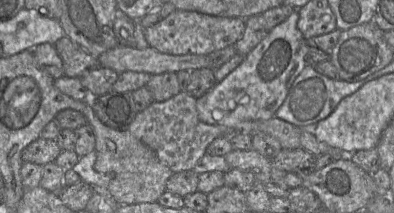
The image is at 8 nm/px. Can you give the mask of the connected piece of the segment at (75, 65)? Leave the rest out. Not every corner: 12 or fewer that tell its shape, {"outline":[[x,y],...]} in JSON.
{"outline":[[64,36],[55,44],[63,74],[81,78],[97,58]]}

